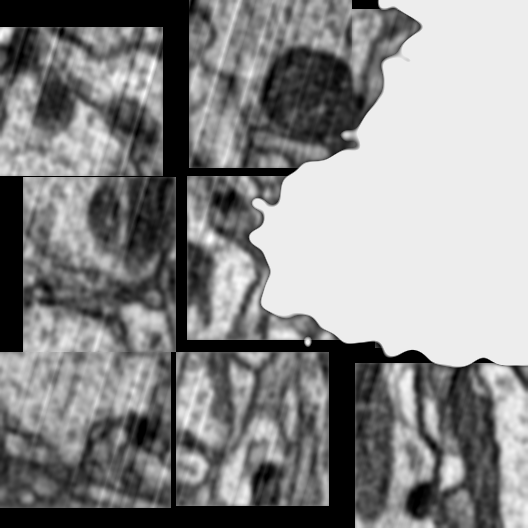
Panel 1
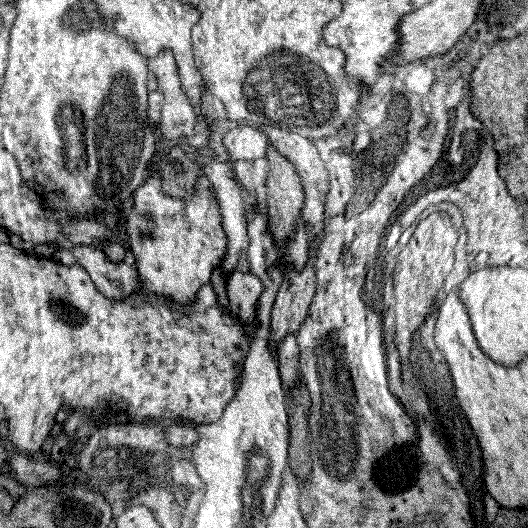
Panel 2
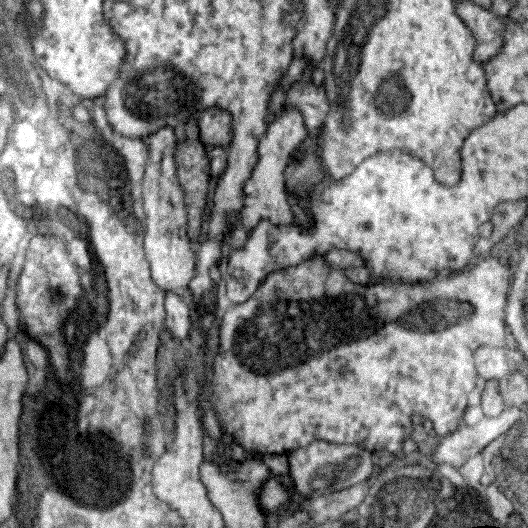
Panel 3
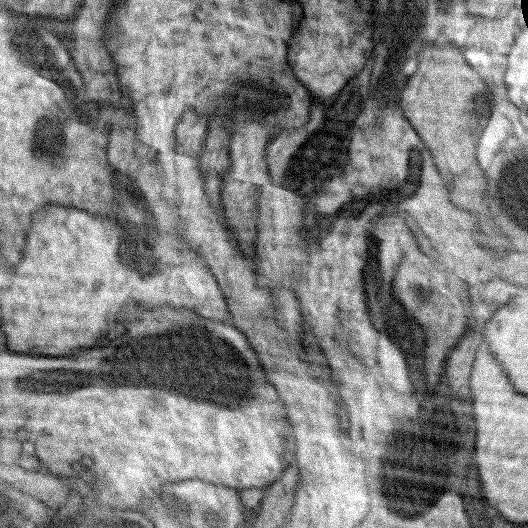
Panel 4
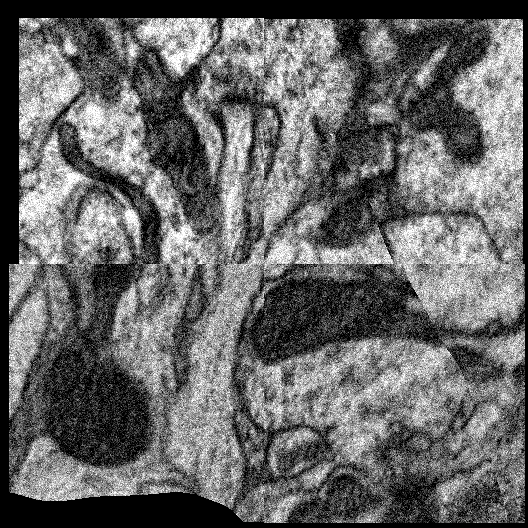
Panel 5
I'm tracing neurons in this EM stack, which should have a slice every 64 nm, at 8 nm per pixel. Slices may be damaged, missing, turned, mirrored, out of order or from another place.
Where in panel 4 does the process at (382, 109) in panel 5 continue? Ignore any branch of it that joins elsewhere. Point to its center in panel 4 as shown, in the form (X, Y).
(103, 89)

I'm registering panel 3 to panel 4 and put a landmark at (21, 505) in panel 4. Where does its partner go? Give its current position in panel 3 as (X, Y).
(489, 457)

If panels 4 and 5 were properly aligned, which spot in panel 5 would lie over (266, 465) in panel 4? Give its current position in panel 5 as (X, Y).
(259, 410)

